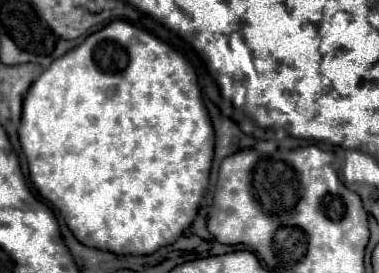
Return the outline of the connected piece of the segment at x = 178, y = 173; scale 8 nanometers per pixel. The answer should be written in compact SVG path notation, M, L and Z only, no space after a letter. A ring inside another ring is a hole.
M114 20L102 30L90 34L78 48L70 50L58 62L52 62L48 70L44 70L38 80L30 86L26 98L24 98L24 108L22 108L22 124L18 130L22 150L28 158L30 164L30 178L36 190L40 192L42 198L46 198L50 204L54 204L64 222L68 224L70 232L76 236L78 242L90 248L98 248L104 252L114 252L118 256L128 256L128 254L152 254L162 246L172 244L194 220L200 200L204 196L204 190L208 188L208 176L210 176L210 166L214 155L214 130L210 116L206 122L206 106L200 96L198 88L198 78L194 68L188 64L188 60L170 48L166 42L158 40L156 36L132 26L126 20Z

